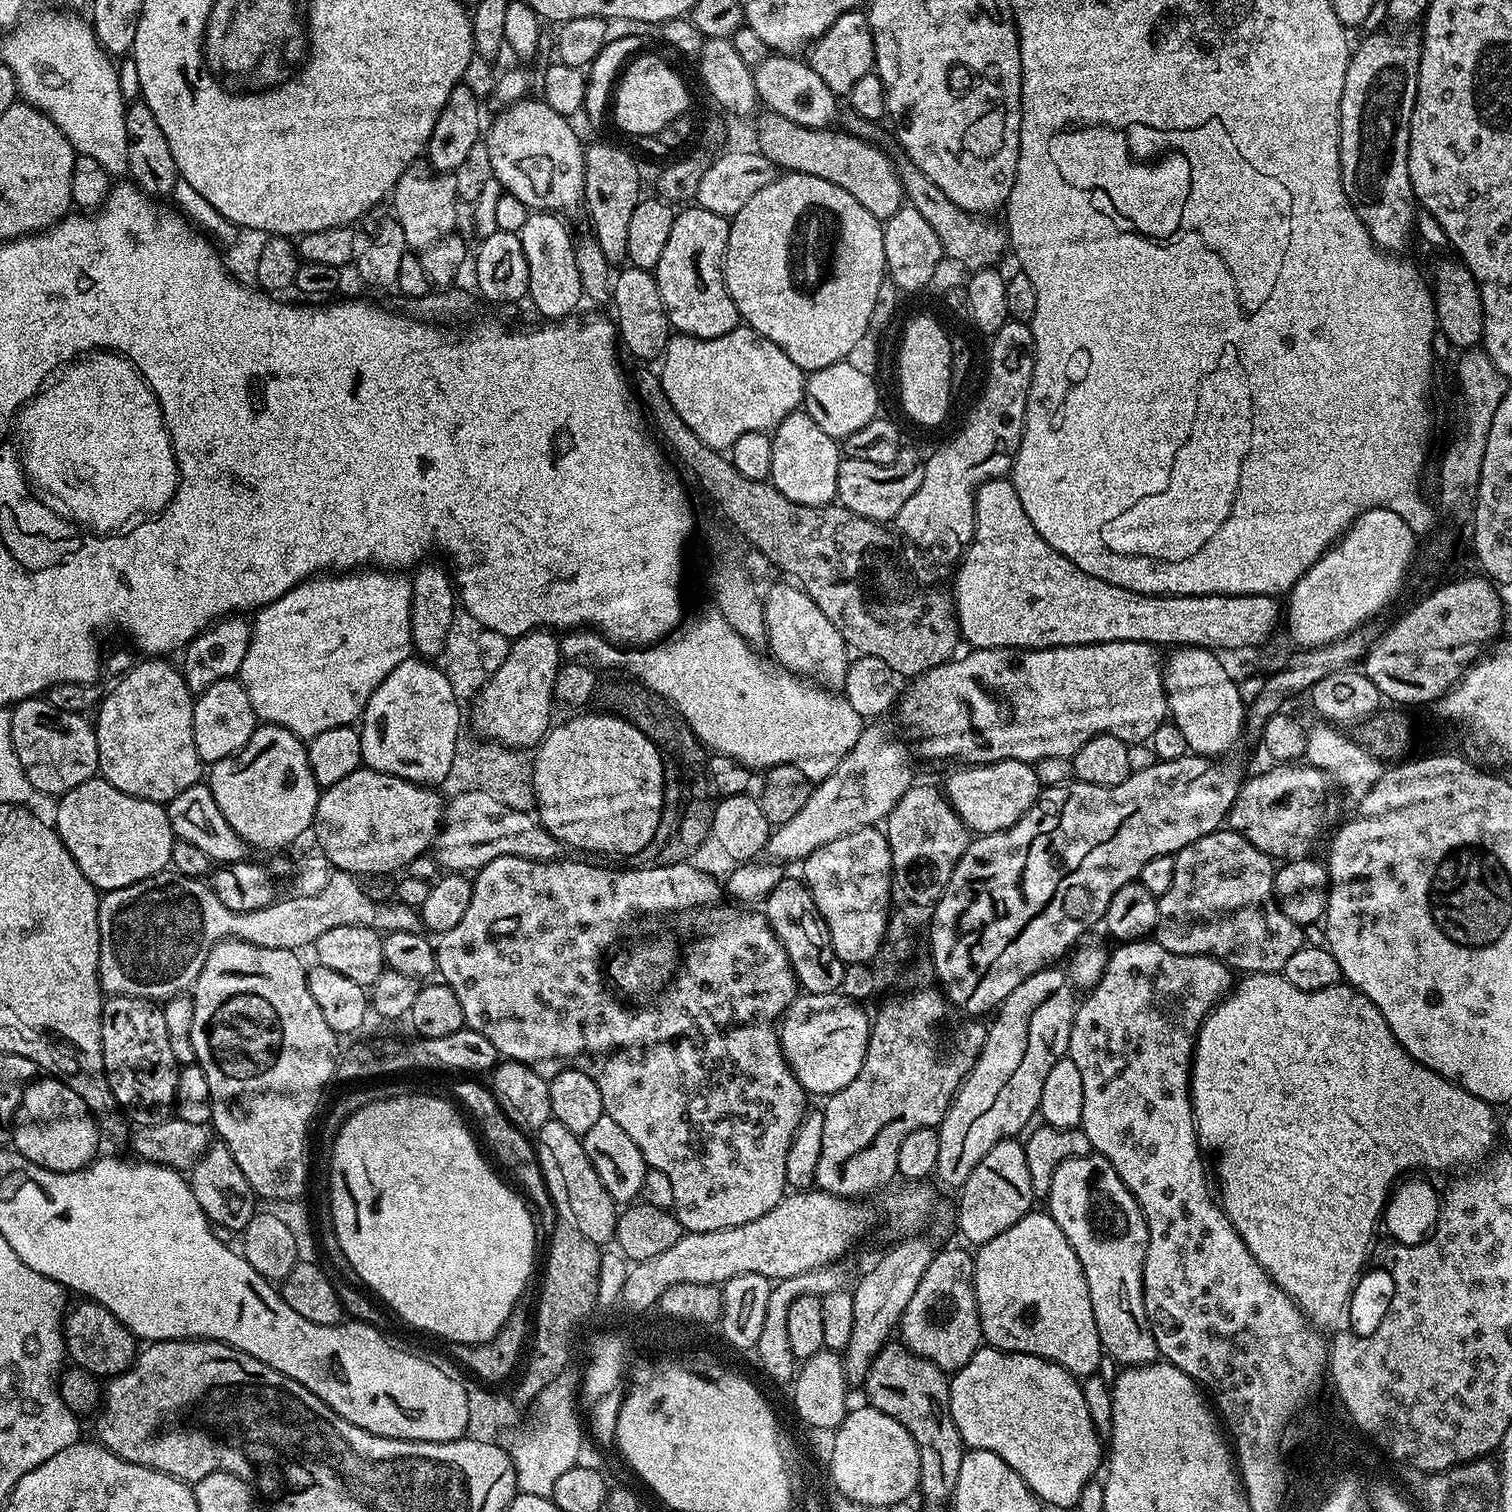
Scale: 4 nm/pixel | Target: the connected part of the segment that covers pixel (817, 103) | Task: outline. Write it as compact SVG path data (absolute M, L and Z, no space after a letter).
M770 54L755 65L752 77L759 103L767 111L782 114L782 118L790 118L798 126L827 128L833 123L838 97L803 59L792 54Z

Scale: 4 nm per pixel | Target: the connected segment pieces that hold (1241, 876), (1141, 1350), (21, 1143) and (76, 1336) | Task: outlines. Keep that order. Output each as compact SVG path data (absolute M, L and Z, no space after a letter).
M1231 830L1206 834L1175 858L1170 890L1156 902L1156 943L1174 954L1213 956L1240 974L1283 973L1286 961L1306 940L1305 929L1286 918L1276 901L1273 858Z
M1099 1154L1072 1156L1054 1170L1046 1203L1047 1211L1078 1254L1078 1262L1082 1262L1101 1349L1121 1366L1153 1363L1158 1349L1144 1305L1148 1227L1134 1194L1118 1178L1118 1170Z
M59 1078L44 1079L48 1080L34 1081L25 1094L22 1094L22 1103L17 1107L14 1117L15 1151L22 1153L30 1162L49 1168L52 1172L77 1172L79 1168L87 1168L98 1156L96 1147L100 1144L101 1133L98 1131L97 1117L86 1106L83 1098L70 1090L67 1082Z
M80 1302L76 1309L66 1316L66 1352L71 1363L85 1368L93 1377L111 1378L131 1368L138 1355L138 1340L129 1328L110 1314L102 1304Z

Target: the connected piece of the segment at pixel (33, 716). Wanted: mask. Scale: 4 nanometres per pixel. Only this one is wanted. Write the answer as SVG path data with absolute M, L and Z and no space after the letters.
M33 698L21 700L11 709L11 715L13 752L37 793L59 798L99 773L96 730L81 713L58 710L47 699Z

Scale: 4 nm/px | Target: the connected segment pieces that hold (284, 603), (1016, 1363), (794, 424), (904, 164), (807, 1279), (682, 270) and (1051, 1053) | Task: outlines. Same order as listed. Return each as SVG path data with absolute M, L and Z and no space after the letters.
M396 570L317 574L259 609L255 616L256 620L251 621L250 646L246 658L242 658L238 679L256 711L257 721L282 726L305 742L322 734L322 730L355 725L364 715L370 694L414 652L412 581Z
M981 1346L951 1377L948 1393L954 1426L969 1449L985 1448L998 1454L1045 1505L1077 1507L1083 1487L1102 1468L1102 1437L1090 1422L1077 1377L1037 1356Z
M797 410L782 418L782 422L771 433L772 437L772 471L770 483L779 492L786 494L790 502L798 502L802 506L823 508L836 500L838 486L838 466L842 459L842 448L832 439L810 414Z
M909 160L901 161L897 172L903 183L907 203L918 210L918 214L922 215L922 218L933 227L938 240L942 242L945 257L962 262L970 270L993 267L998 263L996 261L1008 248L1007 231L1001 223L998 225L992 221L992 218L985 218L977 213L962 210Z
M839 1263L826 1264L806 1274L798 1274L794 1278L786 1278L773 1283L770 1298L766 1302L766 1322L762 1322L762 1334L758 1334L758 1342L754 1349L754 1355L760 1359L760 1364L770 1379L787 1385L798 1371L798 1361L794 1350L790 1350L790 1337L788 1327L786 1327L786 1314L790 1314L790 1302L794 1302L794 1298L803 1296L820 1296L829 1291L830 1286L843 1285L840 1283L844 1280L844 1272L840 1267Z
M699 206L688 207L692 208L676 212L674 226L670 226L670 239L654 269L656 285L662 294L668 323L677 333L718 338L730 334L741 323L724 281L724 251L730 220Z
M1049 966L1026 978L1026 982L1019 984L1003 1004L995 1009L991 1017L992 1024L987 1025L988 1037L982 1046L982 1054L968 1077L960 1084L938 1129L938 1162L934 1176L946 1187L953 1190L963 1188L966 1178L970 1178L970 1170L974 1170L974 1166L978 1166L978 1162L982 1162L982 1158L990 1154L994 1145L1019 1137L1019 1132L1023 1133L1033 1123L1032 1116L1034 1120L1040 1106L1046 1074L1050 1074L1054 1062L1065 1059L1068 1054L1072 1019L1078 1003L1078 996L1075 994L1077 995L1067 971L1060 966Z

